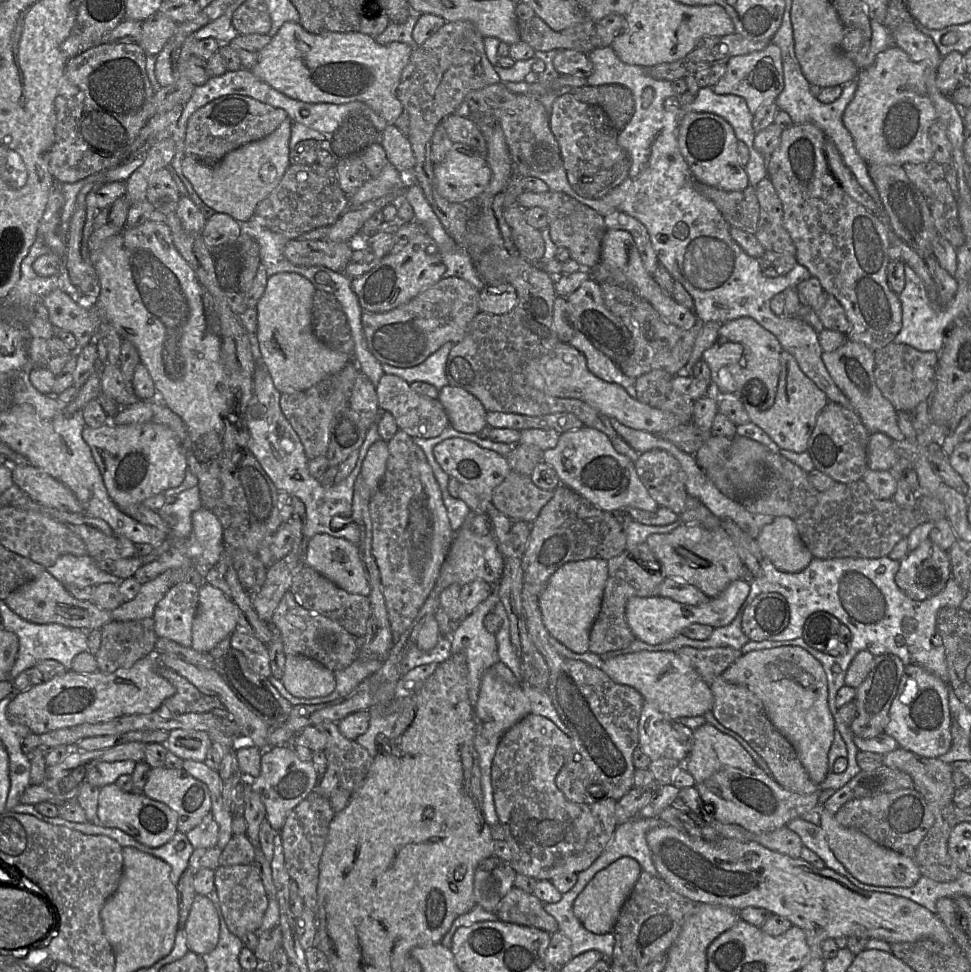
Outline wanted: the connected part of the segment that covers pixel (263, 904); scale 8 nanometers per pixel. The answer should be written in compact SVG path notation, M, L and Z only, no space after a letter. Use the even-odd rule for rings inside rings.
M253 864L220 865L214 871L214 885L221 913L230 932L239 938L246 933L257 932L269 902L257 867Z

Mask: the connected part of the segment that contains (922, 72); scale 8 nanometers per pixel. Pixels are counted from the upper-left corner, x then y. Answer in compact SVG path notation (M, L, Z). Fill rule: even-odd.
M895 44L880 52L869 67L859 71L857 89L843 113L843 124L851 134L859 156L867 164L900 165L933 160L930 126L937 120L935 107L926 88L926 67L912 61Z

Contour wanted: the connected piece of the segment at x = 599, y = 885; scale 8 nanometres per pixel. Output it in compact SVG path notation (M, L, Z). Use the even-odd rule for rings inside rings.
M621 857L597 872L573 904L573 912L583 927L594 934L612 932L620 911L630 896L641 872L640 864L630 857Z

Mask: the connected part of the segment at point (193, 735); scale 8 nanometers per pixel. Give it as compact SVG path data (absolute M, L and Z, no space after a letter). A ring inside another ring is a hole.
M173 729L164 746L182 760L204 762L212 741L205 731Z

